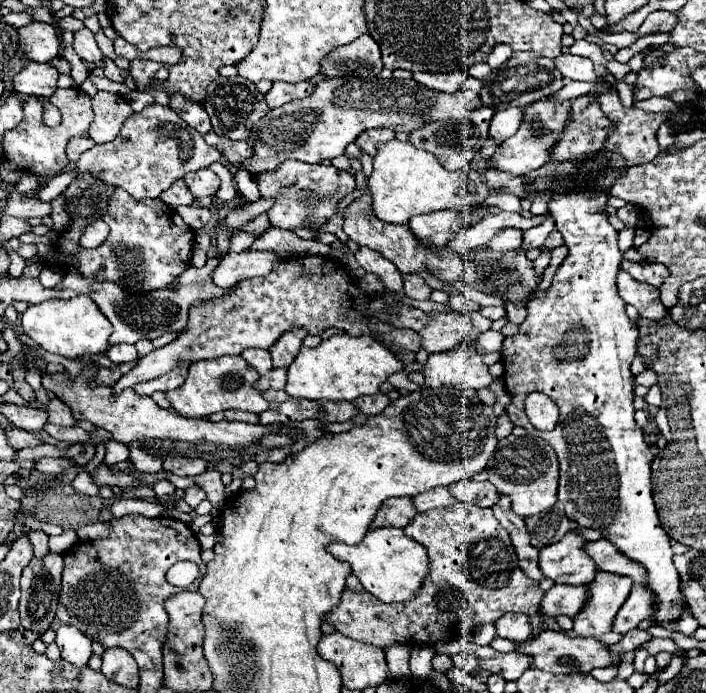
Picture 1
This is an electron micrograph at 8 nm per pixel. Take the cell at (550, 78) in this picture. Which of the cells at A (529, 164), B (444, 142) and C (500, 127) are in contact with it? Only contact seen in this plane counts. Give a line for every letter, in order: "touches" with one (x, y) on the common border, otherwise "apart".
A: touches (537, 99)
B: touches (488, 107)
C: touches (508, 107)

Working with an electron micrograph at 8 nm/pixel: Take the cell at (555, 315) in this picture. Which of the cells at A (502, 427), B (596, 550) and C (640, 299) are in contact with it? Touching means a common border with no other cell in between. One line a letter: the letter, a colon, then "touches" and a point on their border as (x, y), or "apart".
A: touches (509, 417)
B: touches (627, 557)
C: touches (617, 289)

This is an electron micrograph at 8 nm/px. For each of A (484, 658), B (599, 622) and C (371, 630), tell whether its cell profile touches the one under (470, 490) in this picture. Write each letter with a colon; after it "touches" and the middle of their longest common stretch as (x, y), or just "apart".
A: apart
B: apart
C: touches (474, 504)

